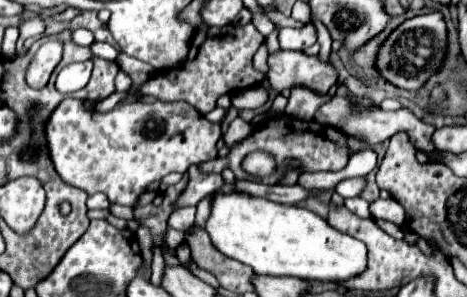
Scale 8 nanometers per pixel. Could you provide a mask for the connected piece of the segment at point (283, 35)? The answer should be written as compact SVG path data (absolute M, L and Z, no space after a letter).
M307 23L299 29L281 28L278 40L280 48L283 50L303 51L317 42L317 34L314 26L311 23Z

